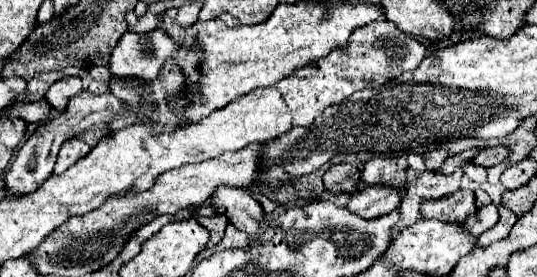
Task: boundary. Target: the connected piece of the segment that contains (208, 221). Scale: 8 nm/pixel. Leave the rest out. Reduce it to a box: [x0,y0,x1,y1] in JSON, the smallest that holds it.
[198,216,228,248]

